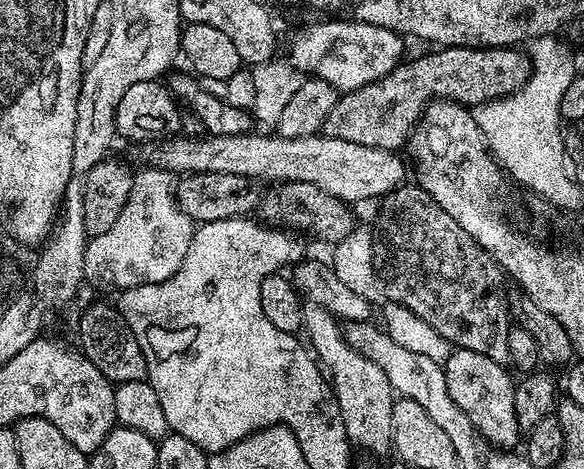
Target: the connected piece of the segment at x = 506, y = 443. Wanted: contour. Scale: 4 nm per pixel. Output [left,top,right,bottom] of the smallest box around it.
[442,347,522,449]

